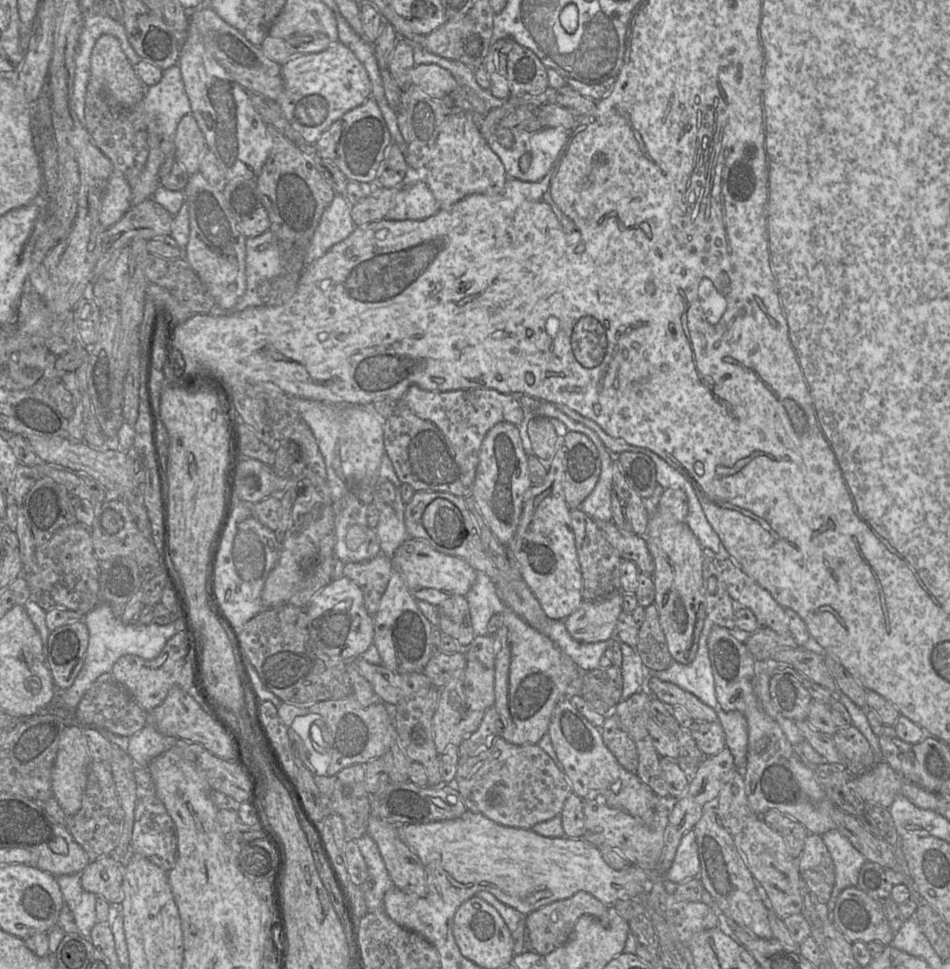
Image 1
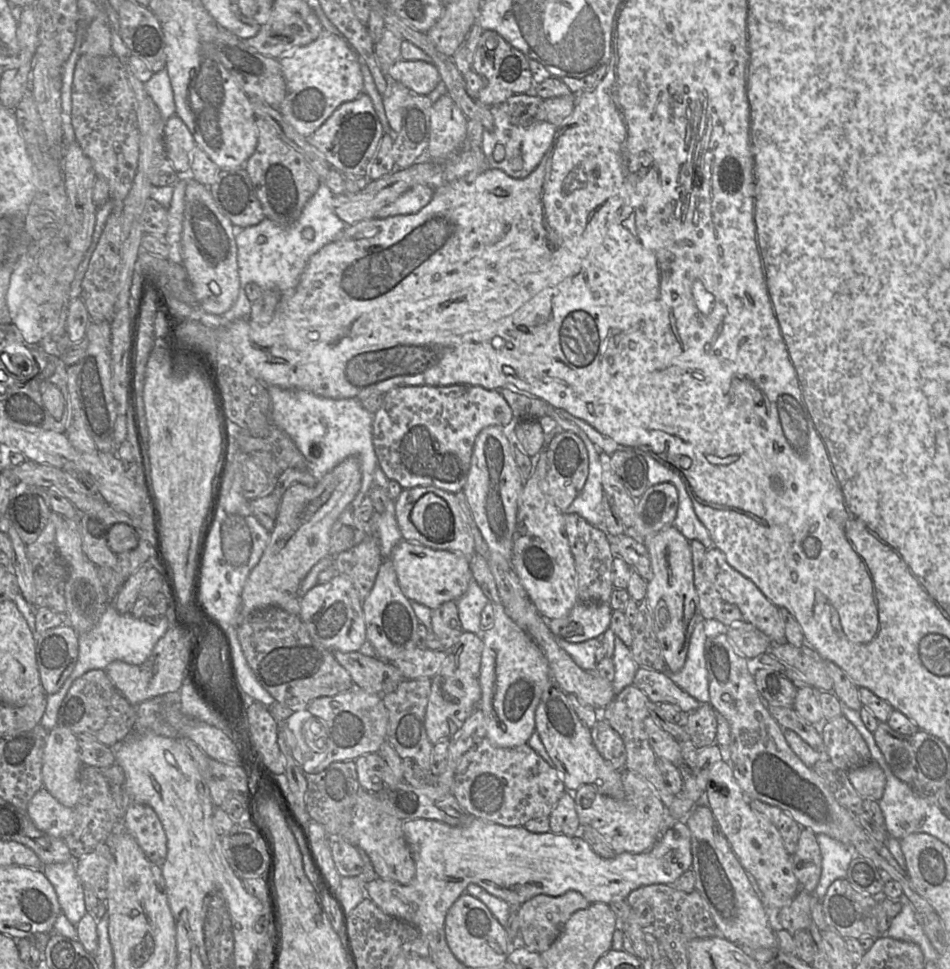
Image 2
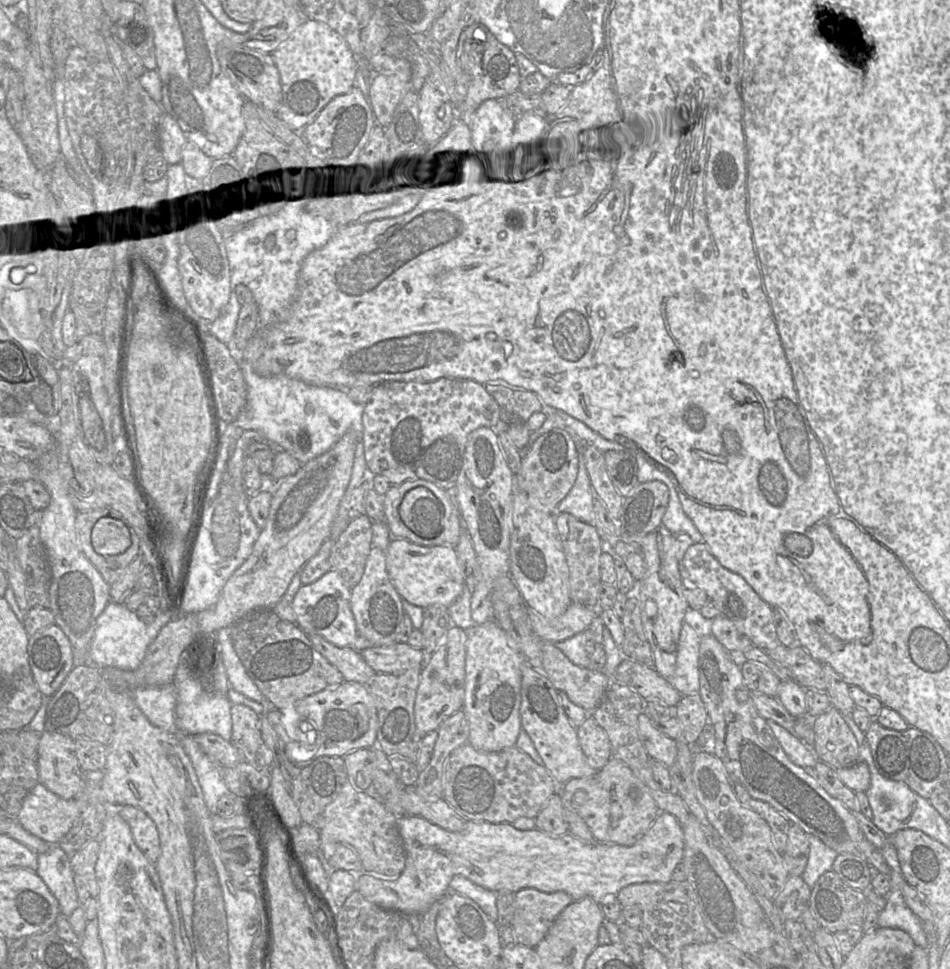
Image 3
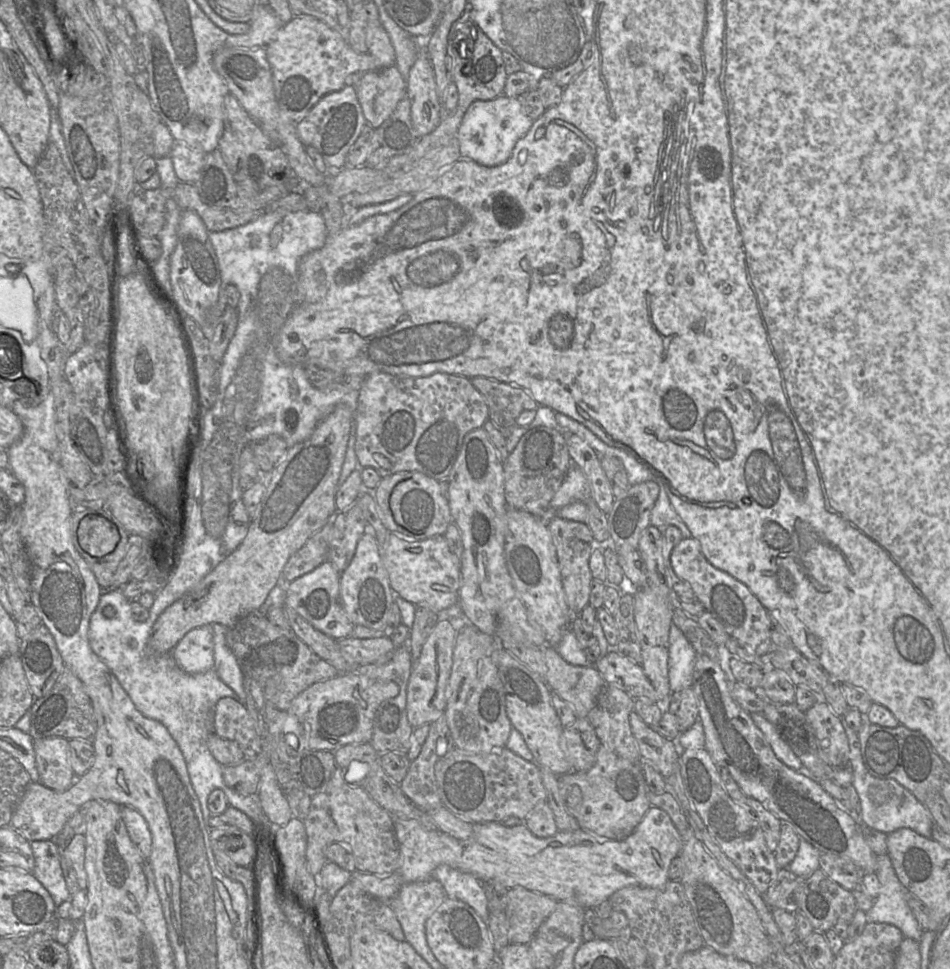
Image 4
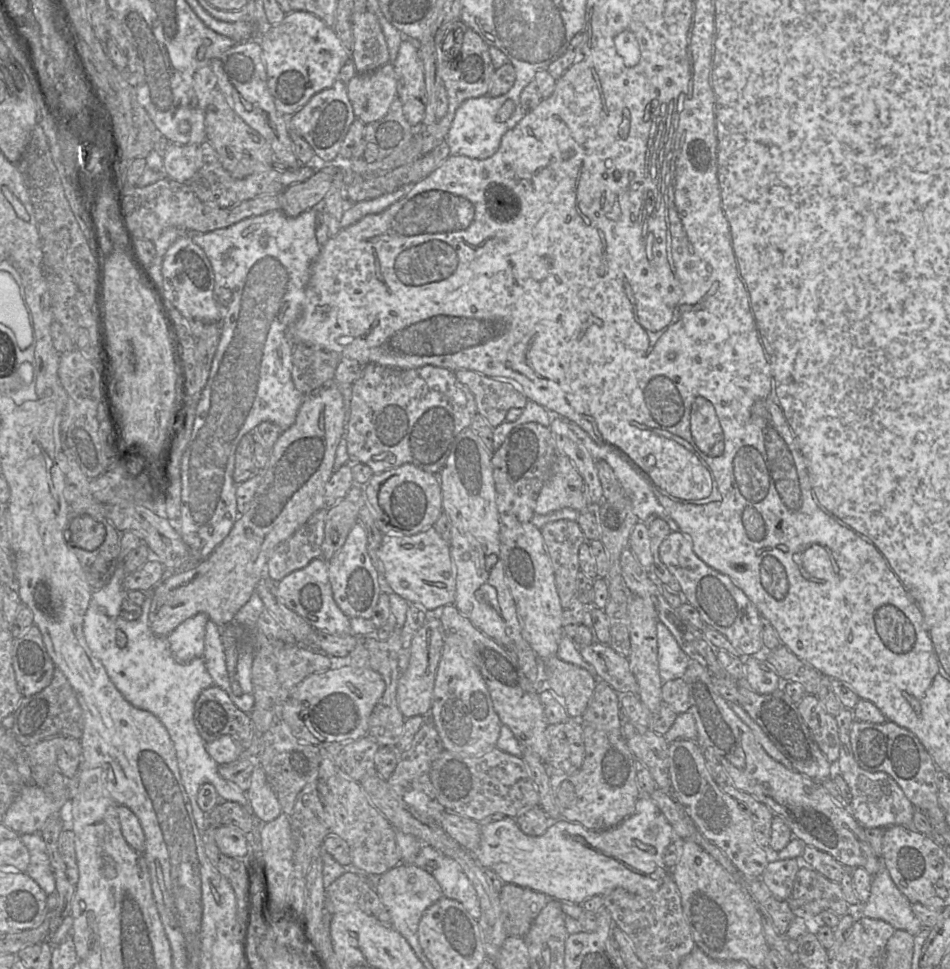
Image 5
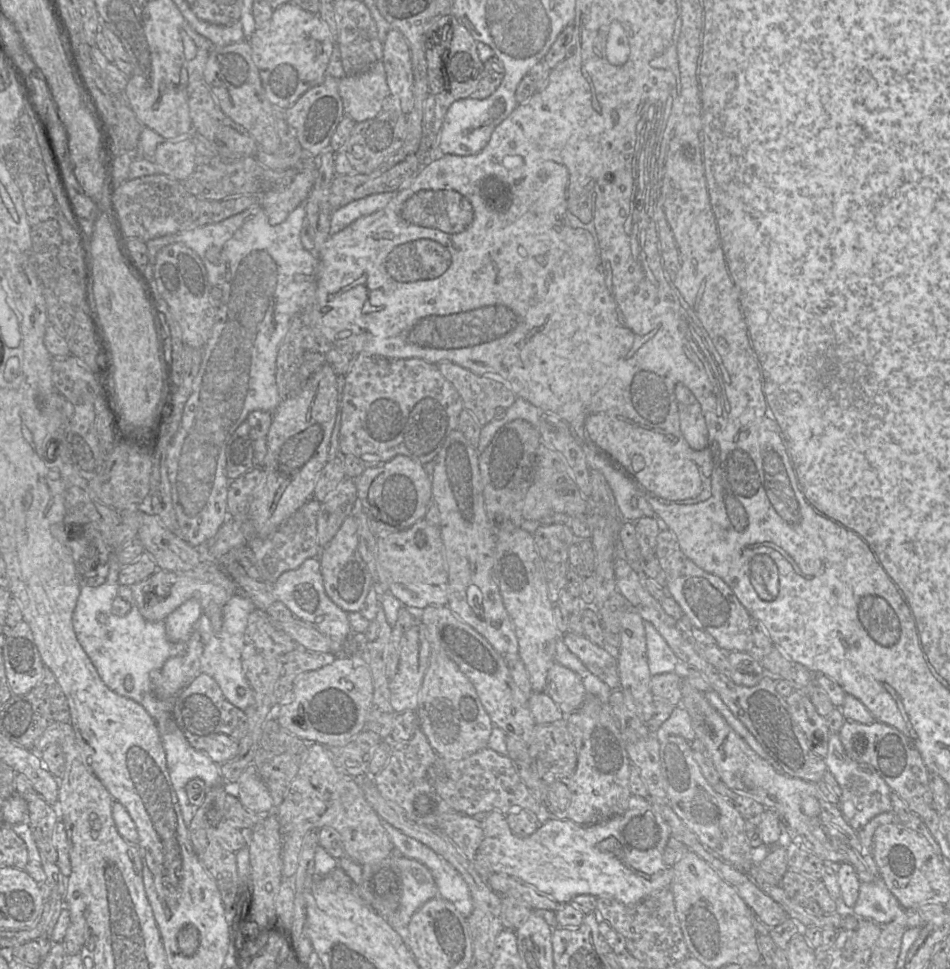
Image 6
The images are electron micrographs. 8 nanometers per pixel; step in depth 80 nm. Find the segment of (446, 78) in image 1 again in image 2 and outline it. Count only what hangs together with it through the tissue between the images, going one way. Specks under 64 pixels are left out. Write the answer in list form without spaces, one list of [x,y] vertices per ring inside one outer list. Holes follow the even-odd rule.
[[[400,60],[389,68],[387,76],[419,95],[429,95],[441,83],[435,65],[424,61]]]

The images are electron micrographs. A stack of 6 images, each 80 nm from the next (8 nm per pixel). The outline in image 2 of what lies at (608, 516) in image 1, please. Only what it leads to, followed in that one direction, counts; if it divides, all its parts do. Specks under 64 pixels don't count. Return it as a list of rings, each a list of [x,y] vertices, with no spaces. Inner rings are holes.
[[[552,417],[560,428],[579,436],[584,442],[589,457],[589,474],[581,493],[566,509],[567,513],[575,513],[596,527],[601,527],[603,522],[602,500],[604,497],[601,483],[602,464],[600,454],[603,452],[588,436],[571,420]]]

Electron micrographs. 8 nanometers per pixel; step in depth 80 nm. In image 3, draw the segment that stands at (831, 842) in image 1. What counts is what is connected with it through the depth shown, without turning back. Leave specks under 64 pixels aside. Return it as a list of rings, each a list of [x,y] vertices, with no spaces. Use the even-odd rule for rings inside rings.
[[[809,836],[809,856],[801,878],[810,889],[823,873],[831,871],[837,856],[838,853],[826,846],[820,839]]]

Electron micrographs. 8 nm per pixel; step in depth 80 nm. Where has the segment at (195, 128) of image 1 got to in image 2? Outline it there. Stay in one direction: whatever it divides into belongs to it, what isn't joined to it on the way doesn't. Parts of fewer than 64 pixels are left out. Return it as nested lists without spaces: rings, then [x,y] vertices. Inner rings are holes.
[[[174,115],[164,123],[163,141],[165,157],[169,159],[180,175],[190,171],[190,158],[196,147],[194,138],[186,124]]]

